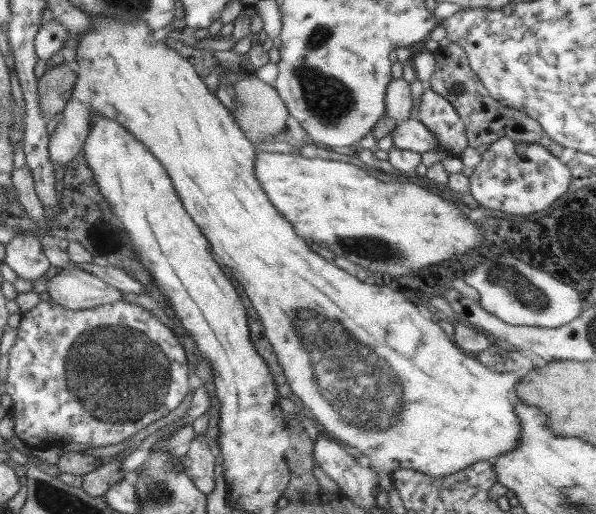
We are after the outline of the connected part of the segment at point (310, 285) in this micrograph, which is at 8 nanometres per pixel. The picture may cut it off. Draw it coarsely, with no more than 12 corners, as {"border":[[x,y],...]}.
{"border":[[91,18],[92,112],[167,171],[285,383],[386,492],[511,452],[520,376],[314,253],[193,66]]}

